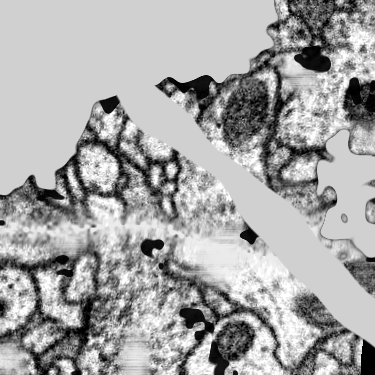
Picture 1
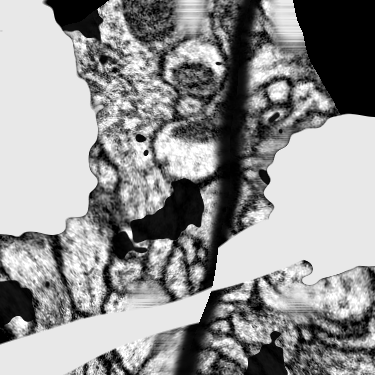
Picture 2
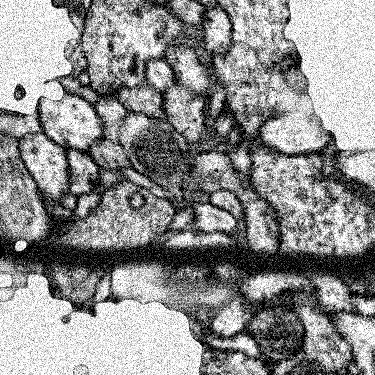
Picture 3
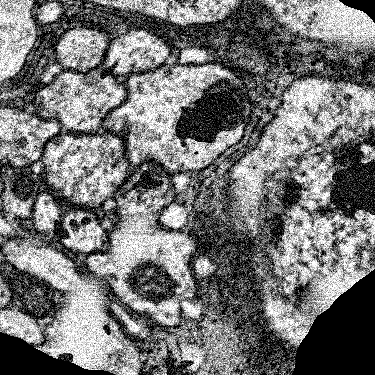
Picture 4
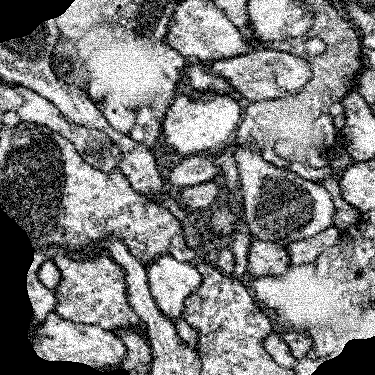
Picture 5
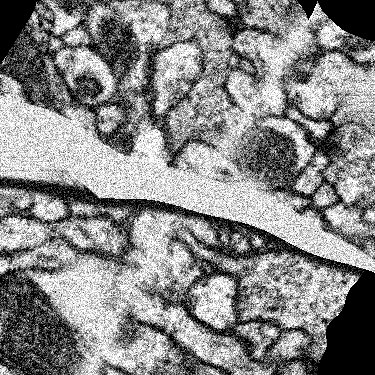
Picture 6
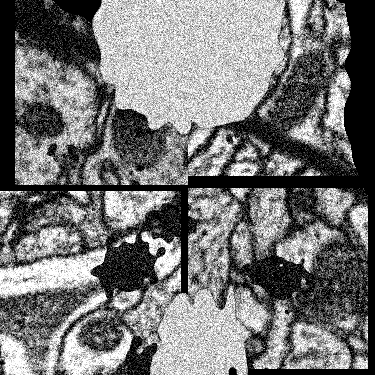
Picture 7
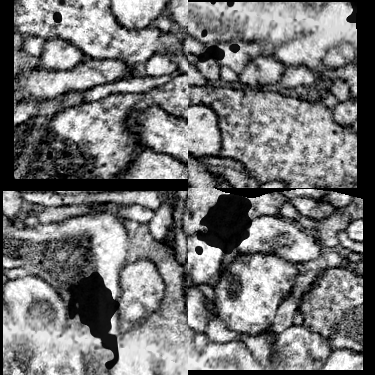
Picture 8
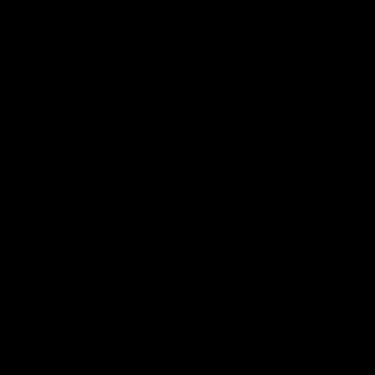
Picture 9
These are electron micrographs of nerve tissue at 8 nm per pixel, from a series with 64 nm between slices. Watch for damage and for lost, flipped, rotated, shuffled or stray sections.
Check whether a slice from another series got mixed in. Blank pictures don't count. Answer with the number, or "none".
4

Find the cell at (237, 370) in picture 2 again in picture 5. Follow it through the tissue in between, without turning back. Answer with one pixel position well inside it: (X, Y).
(324, 341)

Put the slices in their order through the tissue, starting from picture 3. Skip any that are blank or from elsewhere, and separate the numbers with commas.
3, 5, 6, 8, 2, 7, 1

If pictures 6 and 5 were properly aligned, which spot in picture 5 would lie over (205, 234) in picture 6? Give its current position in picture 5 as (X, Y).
(202, 224)

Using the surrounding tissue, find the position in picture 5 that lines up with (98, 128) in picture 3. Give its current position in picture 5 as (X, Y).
(344, 195)

